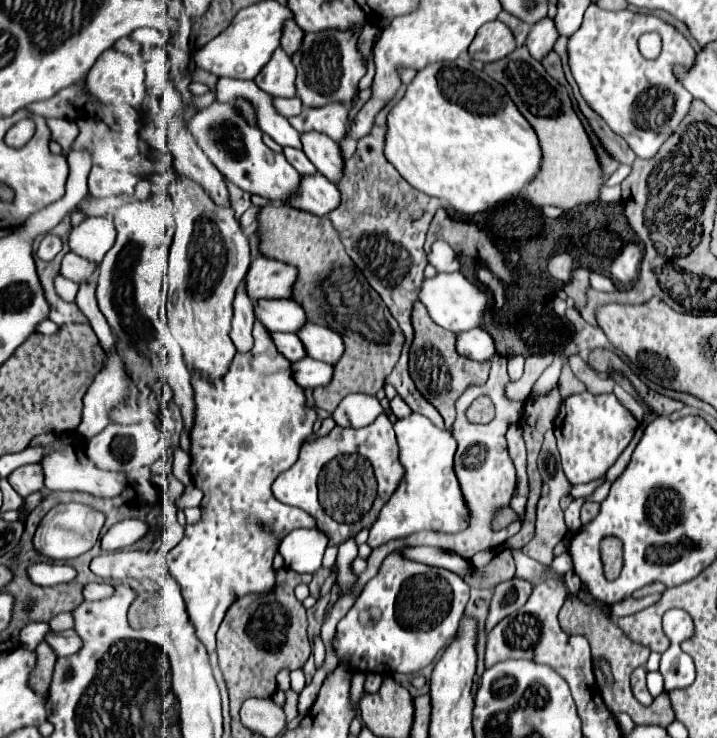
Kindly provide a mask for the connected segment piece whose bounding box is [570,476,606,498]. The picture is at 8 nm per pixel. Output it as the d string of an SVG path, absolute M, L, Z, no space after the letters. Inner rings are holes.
M602 476L602 478L598 478L598 480L592 480L592 482L588 482L588 484L578 484L578 486L574 486L572 488L572 496L576 496L576 498L586 498L586 496L592 496L594 494L594 490L598 488L598 486L602 486L606 482L606 478Z

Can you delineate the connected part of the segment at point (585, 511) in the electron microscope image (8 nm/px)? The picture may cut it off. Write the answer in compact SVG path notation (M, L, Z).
M586 500L584 506L582 506L582 524L592 522L592 518L596 518L598 512L600 512L600 504L592 502L592 500Z

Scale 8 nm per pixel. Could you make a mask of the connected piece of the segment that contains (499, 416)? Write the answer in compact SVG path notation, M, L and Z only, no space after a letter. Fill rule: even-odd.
M494 356L492 358L492 368L490 368L490 378L488 382L482 386L482 394L488 394L496 406L496 416L492 422L488 424L472 424L464 418L464 410L458 410L458 418L452 426L452 436L458 442L458 450L456 450L456 476L460 478L460 488L464 490L464 498L468 498L470 510L472 510L472 522L468 526L468 530L462 530L460 534L436 534L436 532L420 532L420 534L412 534L412 538L406 540L392 540L386 542L384 546L378 546L376 550L372 550L370 558L368 558L368 568L366 572L362 572L358 576L358 584L356 588L362 590L364 584L378 574L382 560L394 552L394 550L402 550L404 546L436 546L442 550L450 550L460 554L462 558L470 560L476 552L480 550L496 550L498 546L502 546L508 538L512 538L518 530L520 530L520 520L510 522L506 528L502 530L492 530L492 520L494 514L498 510L502 510L506 504L512 502L514 490L516 490L516 468L514 462L508 454L508 446L506 446L506 434L502 434L502 430L508 430L510 424L520 422L520 418L524 416L524 400L512 400L506 396L506 384L510 382L508 376L508 360L504 356Z

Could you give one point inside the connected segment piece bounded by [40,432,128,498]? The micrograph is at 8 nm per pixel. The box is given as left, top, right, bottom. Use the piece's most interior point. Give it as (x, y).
(66, 466)

